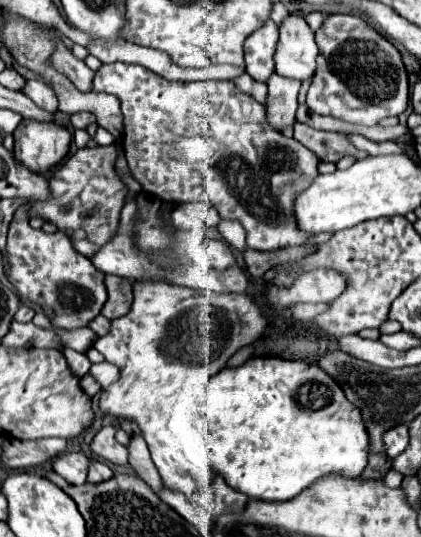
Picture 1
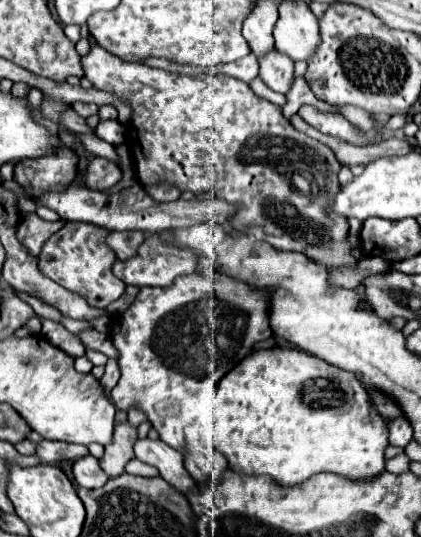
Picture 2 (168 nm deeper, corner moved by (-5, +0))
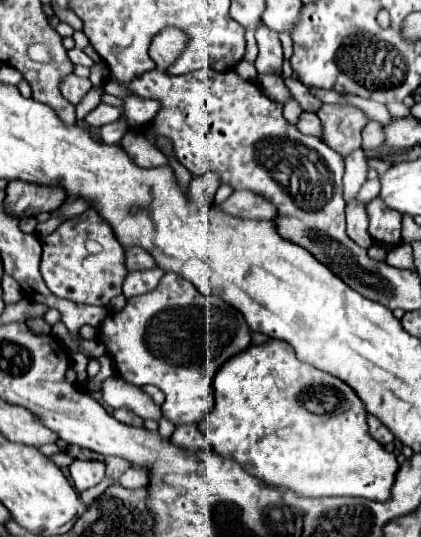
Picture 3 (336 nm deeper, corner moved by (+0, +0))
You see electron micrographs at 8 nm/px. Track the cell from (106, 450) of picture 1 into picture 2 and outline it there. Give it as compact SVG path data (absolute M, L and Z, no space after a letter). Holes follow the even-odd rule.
M129 460L129 464L125 466L125 472L127 474L133 474L133 476L143 476L143 478L151 478L151 476L159 476L159 470L155 466L149 466L141 460Z

